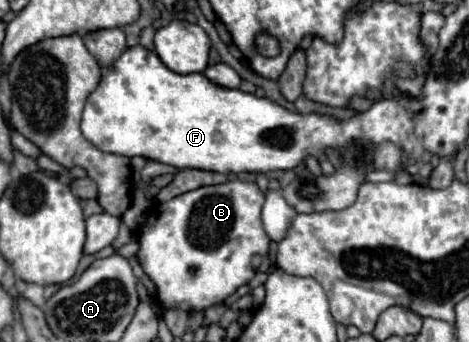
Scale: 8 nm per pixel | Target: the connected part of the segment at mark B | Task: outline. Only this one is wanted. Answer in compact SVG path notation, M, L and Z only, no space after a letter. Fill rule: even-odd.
M225 181L199 187L161 203L149 215L139 235L139 261L143 271L157 285L157 297L165 309L183 309L187 313L205 311L215 303L223 303L237 287L247 285L257 271L269 269L269 237L261 225L263 193L253 181Z

